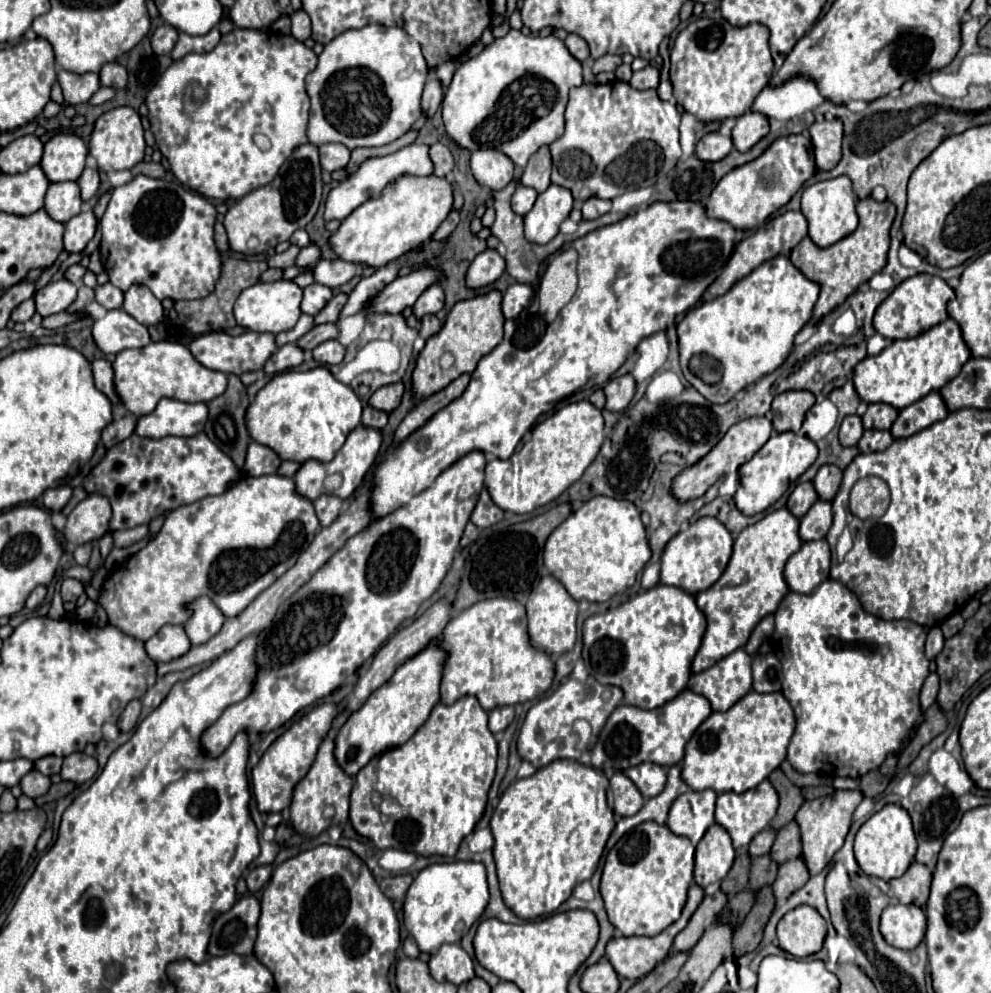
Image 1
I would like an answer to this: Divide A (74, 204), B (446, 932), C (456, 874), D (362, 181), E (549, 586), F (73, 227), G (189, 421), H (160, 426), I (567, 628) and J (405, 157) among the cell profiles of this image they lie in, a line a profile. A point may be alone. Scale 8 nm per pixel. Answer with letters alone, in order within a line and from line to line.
A
B C
D J
E I
F
G H

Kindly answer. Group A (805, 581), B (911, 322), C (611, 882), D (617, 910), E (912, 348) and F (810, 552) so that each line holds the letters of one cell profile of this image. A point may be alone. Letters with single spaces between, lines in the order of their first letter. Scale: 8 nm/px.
A F
B
C D
E

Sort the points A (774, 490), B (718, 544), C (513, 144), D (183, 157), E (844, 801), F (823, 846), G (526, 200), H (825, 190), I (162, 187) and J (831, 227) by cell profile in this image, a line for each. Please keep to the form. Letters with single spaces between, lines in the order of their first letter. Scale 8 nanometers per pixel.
A
B
C
D
E F
G
H J
I

